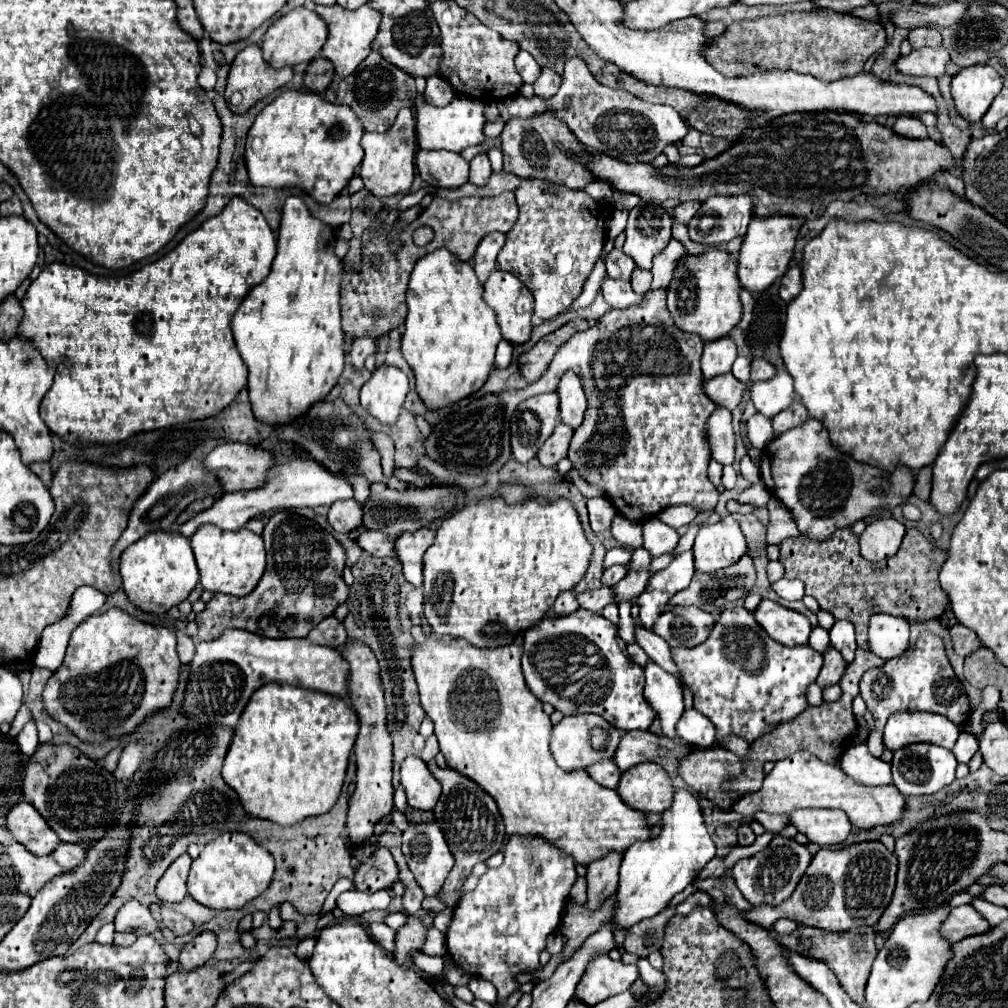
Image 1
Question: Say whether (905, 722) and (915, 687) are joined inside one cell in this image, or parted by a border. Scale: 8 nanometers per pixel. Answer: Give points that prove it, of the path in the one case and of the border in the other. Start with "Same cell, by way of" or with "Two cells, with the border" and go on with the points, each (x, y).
Two cells, with the border (884, 727), (890, 715), (897, 712), (916, 711), (937, 713), (938, 715), (948, 717), (950, 721), (961, 726)

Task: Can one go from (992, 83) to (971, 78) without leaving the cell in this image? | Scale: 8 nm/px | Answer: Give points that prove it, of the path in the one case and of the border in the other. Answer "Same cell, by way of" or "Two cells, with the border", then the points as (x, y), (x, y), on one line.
Same cell, by way of (978, 90)

